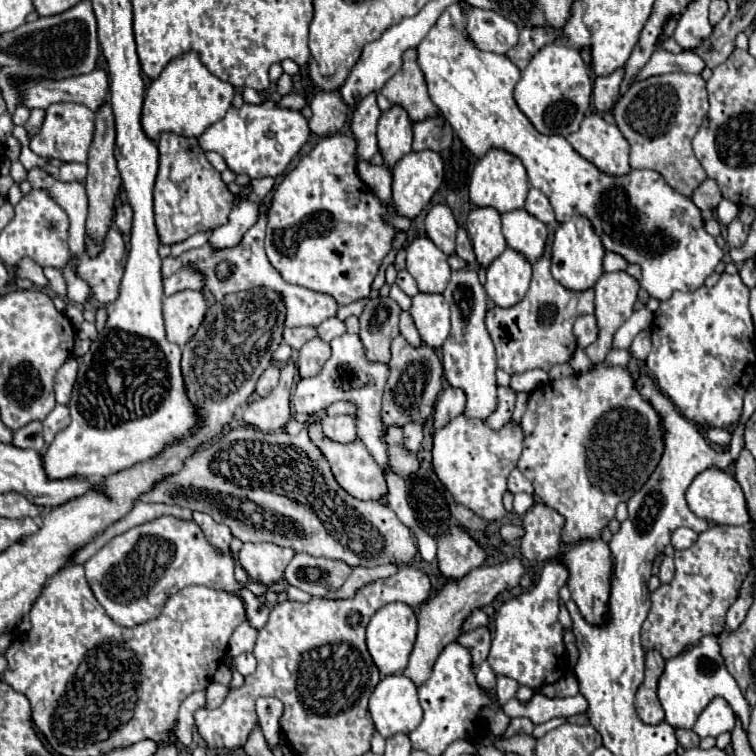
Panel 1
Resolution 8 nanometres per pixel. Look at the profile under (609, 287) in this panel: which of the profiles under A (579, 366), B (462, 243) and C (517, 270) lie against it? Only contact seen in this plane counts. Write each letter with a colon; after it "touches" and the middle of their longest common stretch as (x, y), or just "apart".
A: touches (588, 357)
B: apart
C: apart

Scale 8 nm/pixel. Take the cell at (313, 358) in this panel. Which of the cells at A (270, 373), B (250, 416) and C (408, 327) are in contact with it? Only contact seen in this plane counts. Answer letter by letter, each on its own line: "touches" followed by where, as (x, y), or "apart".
A: apart
B: touches (296, 366)
C: apart

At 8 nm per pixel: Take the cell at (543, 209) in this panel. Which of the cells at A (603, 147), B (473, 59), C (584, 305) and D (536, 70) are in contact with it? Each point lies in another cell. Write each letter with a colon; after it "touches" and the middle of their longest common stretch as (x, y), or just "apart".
A: apart
B: touches (548, 200)
C: apart
D: apart

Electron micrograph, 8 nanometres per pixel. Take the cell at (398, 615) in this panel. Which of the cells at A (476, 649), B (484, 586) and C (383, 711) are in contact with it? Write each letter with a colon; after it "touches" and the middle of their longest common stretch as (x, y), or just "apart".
A: apart
B: touches (414, 641)
C: touches (392, 674)

